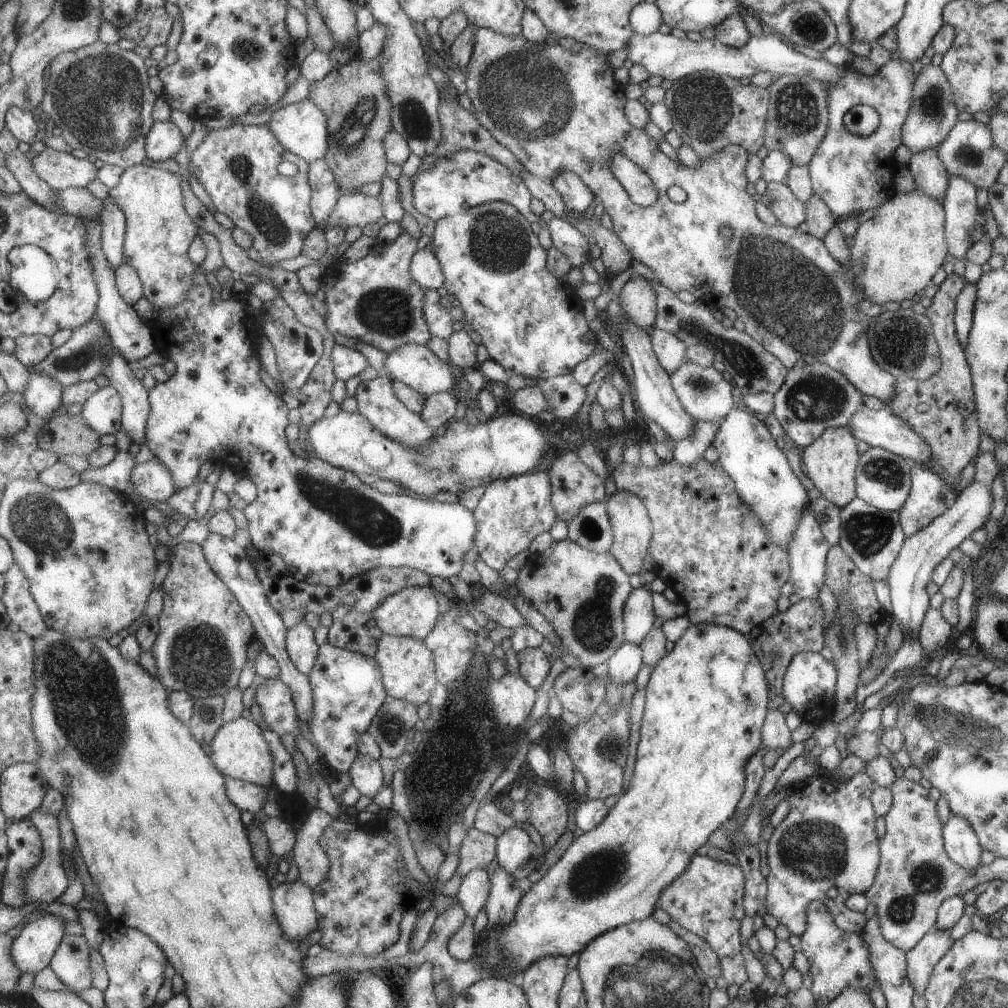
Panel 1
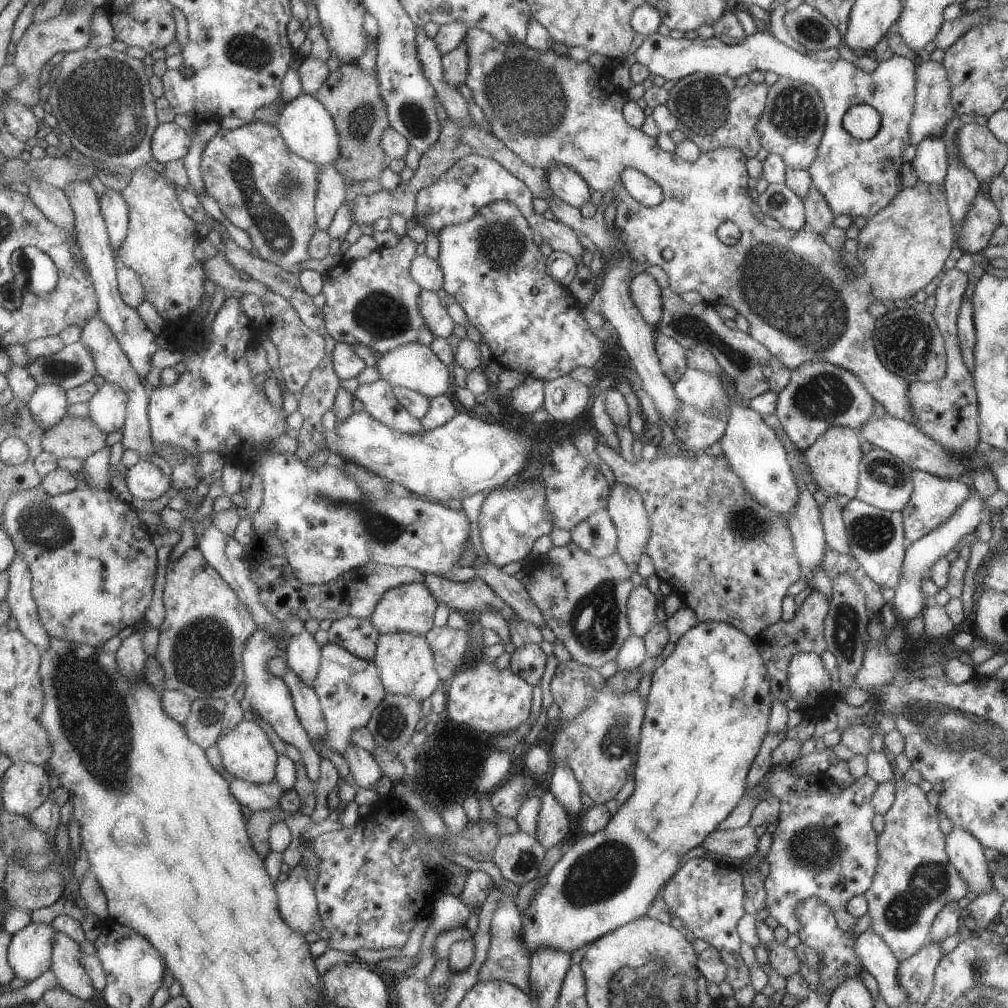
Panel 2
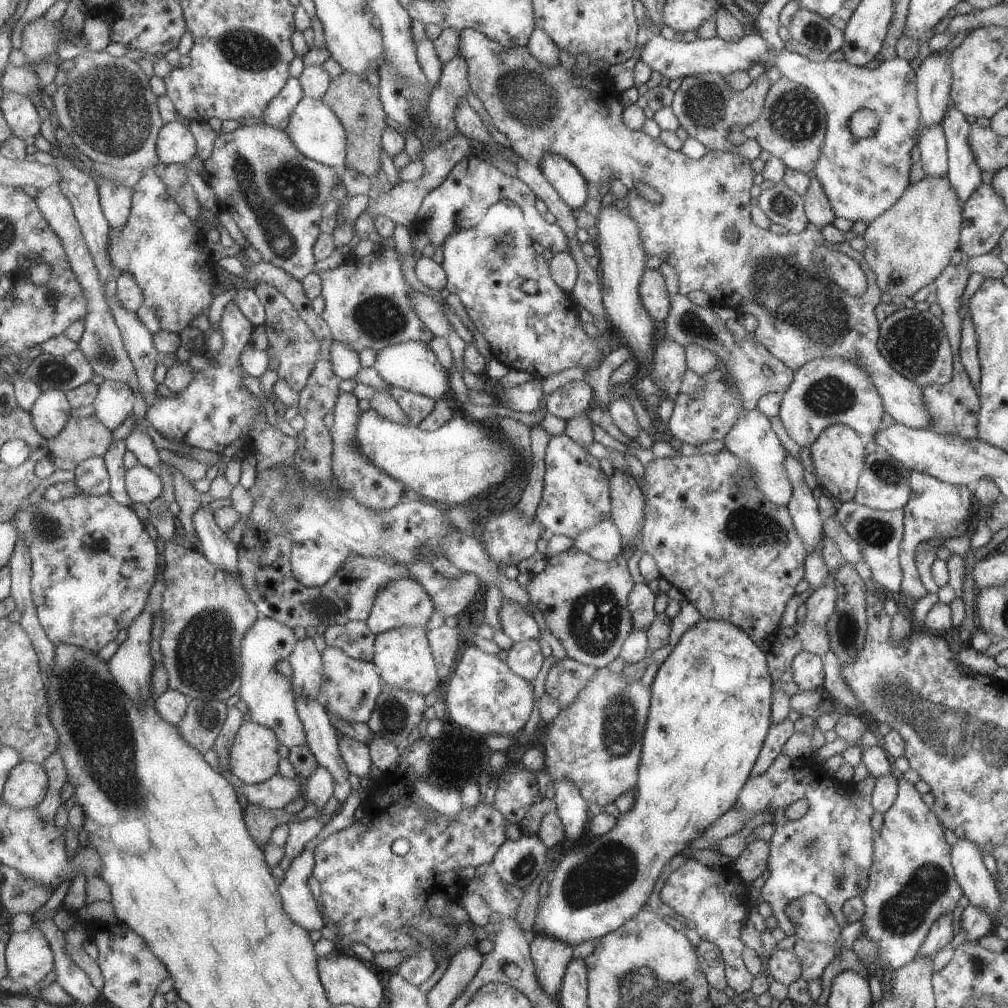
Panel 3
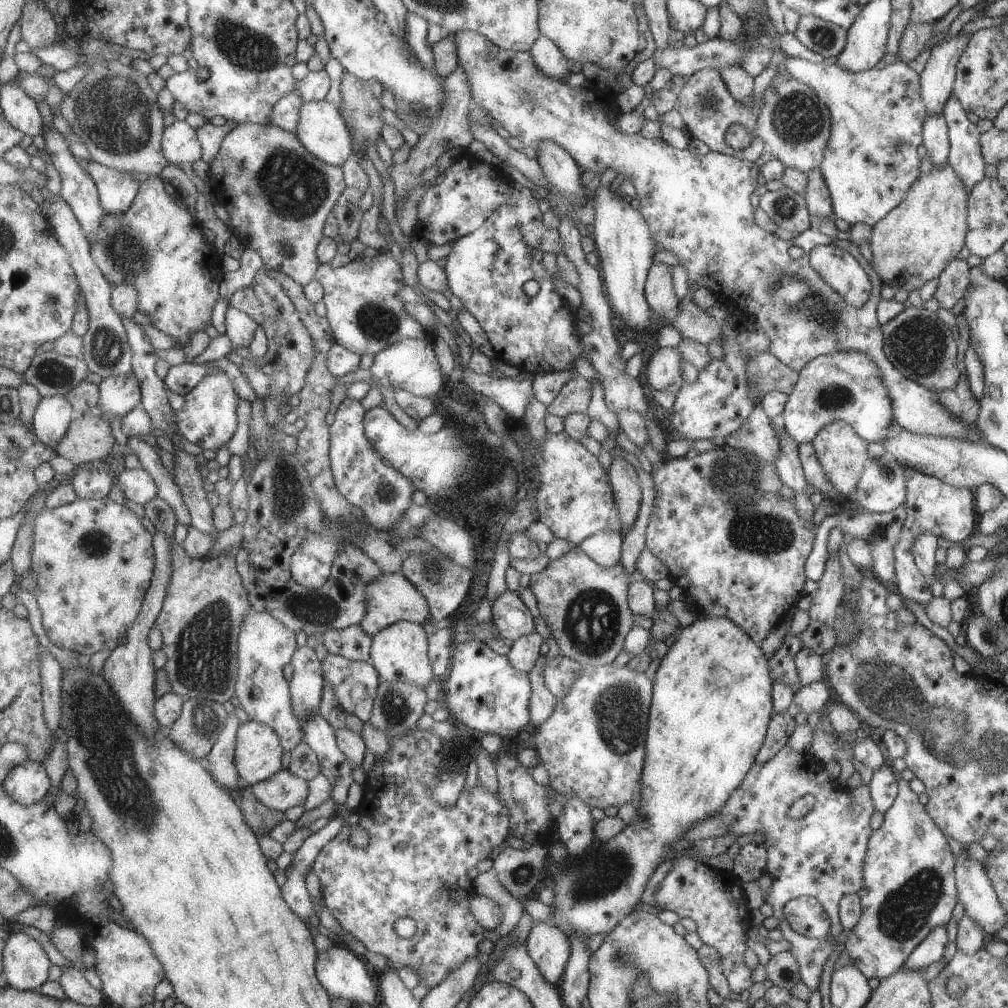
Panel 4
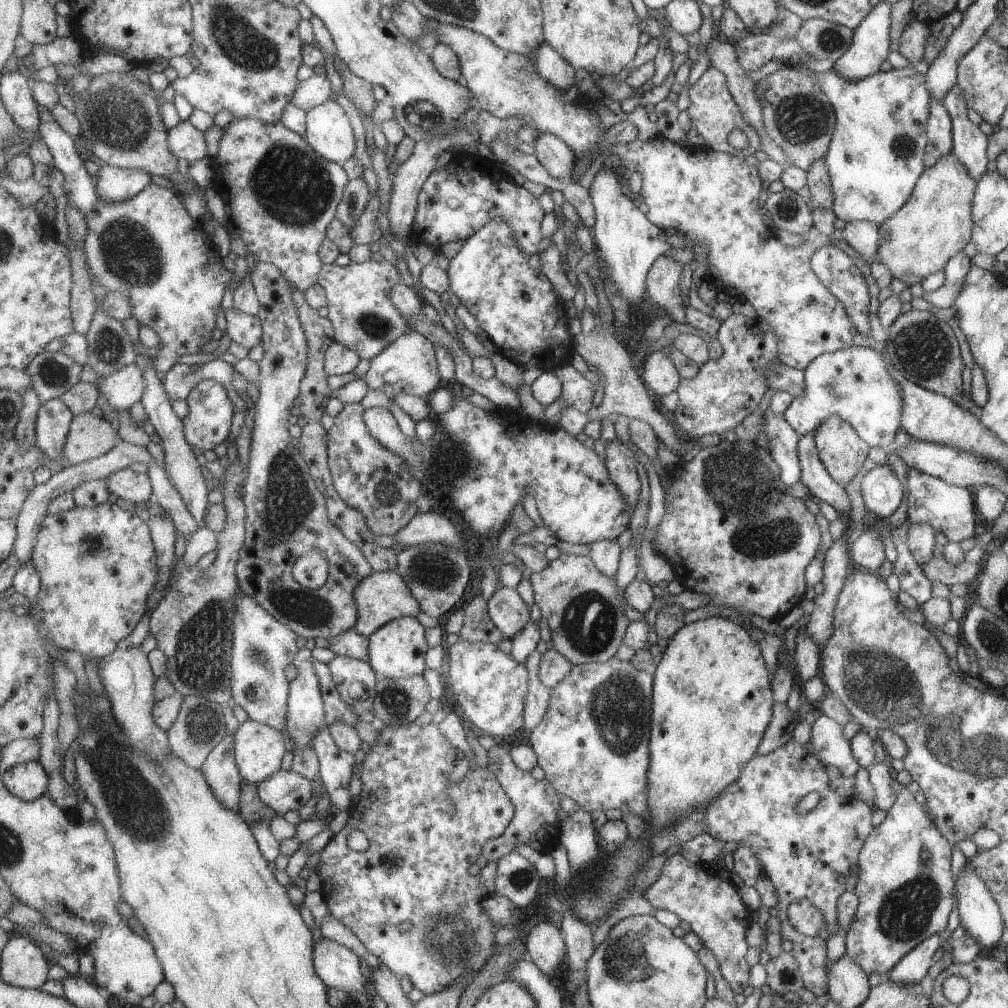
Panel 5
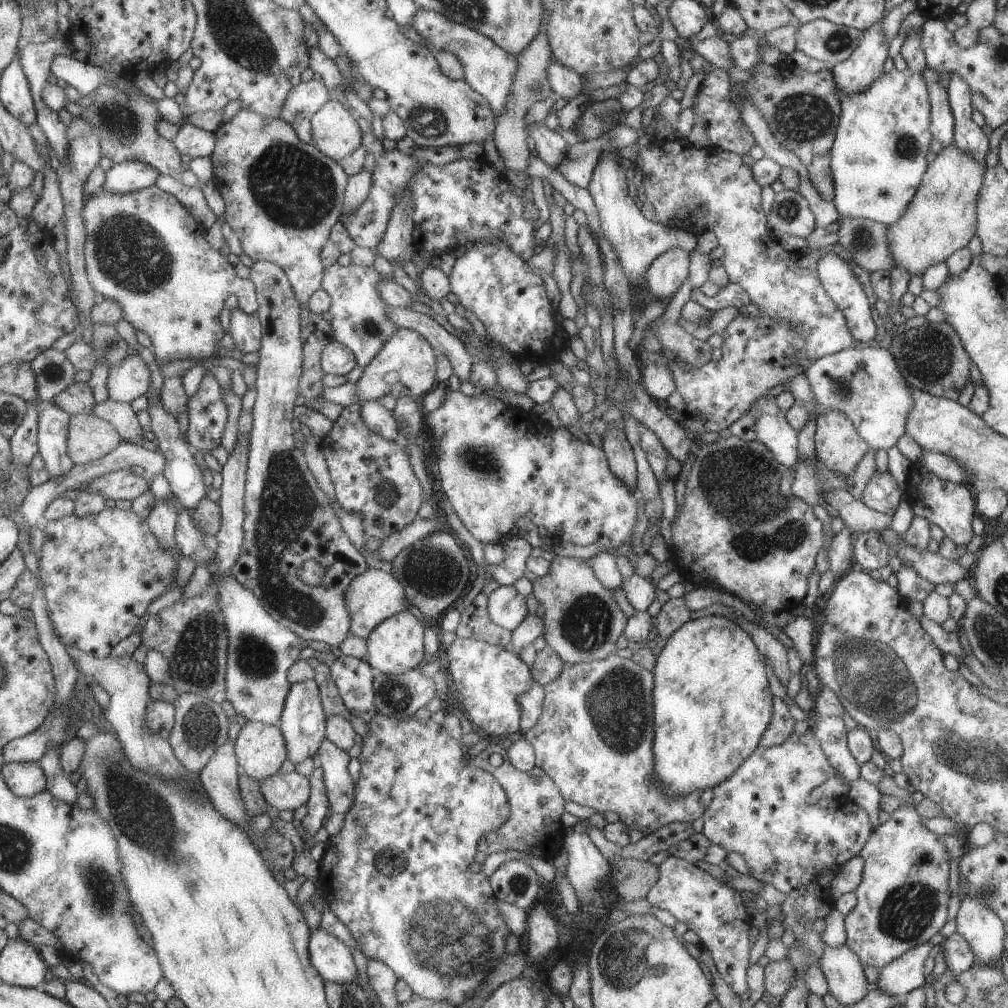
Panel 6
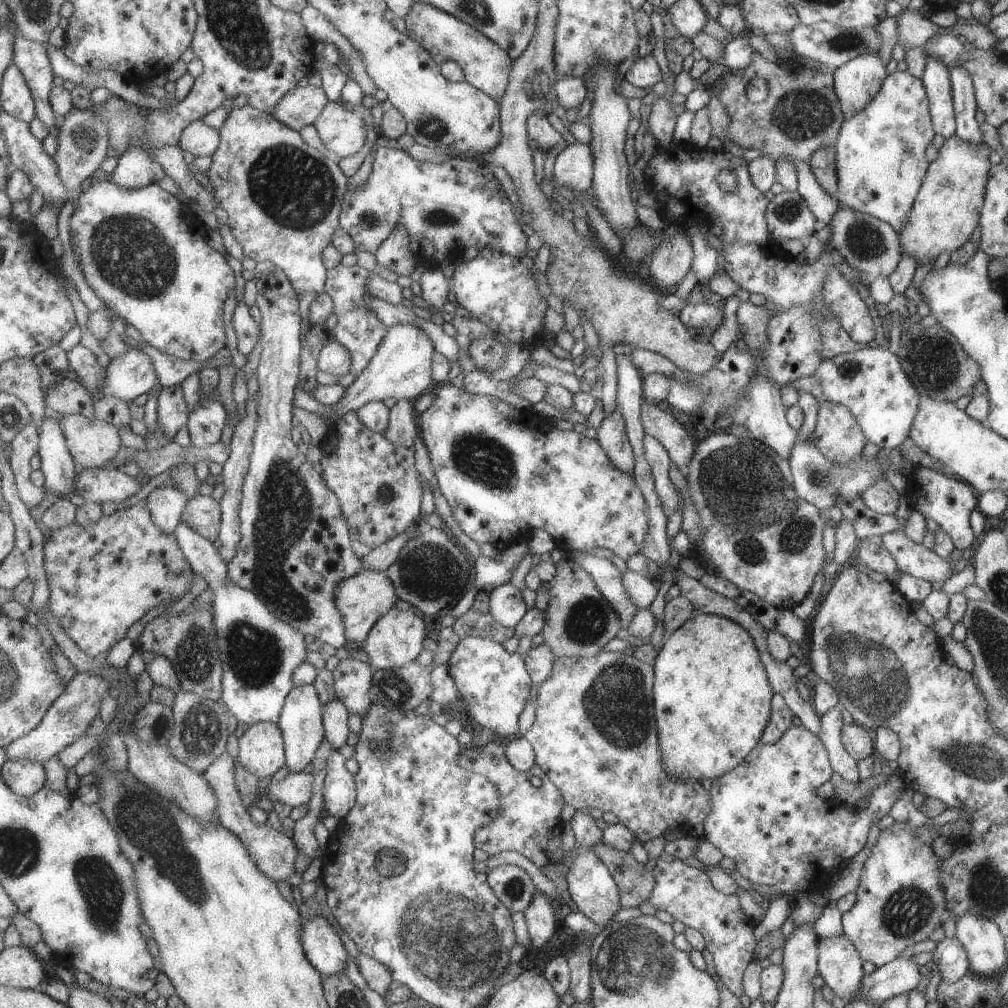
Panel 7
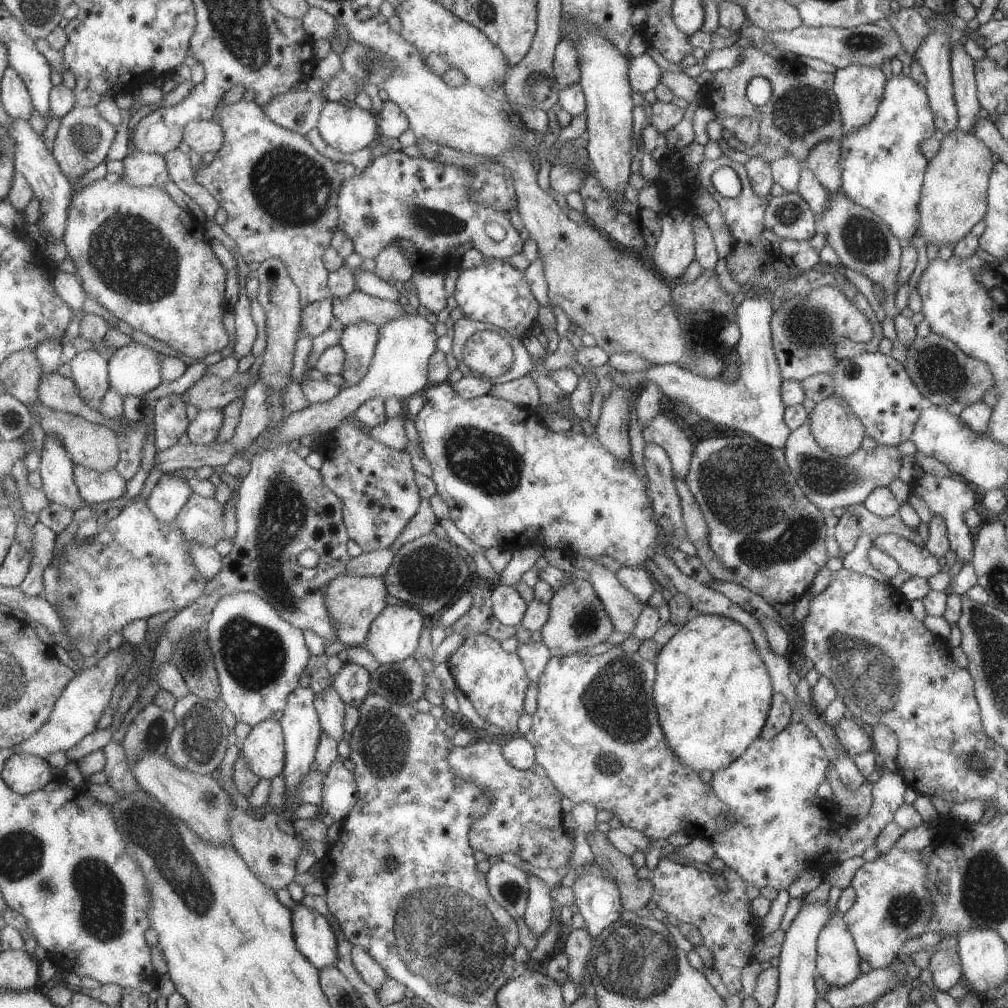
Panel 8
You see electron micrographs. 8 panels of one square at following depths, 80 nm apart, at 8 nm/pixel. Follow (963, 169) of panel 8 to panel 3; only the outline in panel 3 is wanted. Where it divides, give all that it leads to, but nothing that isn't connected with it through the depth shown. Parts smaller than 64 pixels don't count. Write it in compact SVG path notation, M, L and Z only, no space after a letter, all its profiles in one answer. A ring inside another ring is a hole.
M925 175L921 180L910 183L903 194L883 214L866 224L862 238L865 250L861 254L867 266L874 272L880 292L892 296L911 297L921 287L933 282L949 264L951 254L959 246L962 214L958 198L946 176Z

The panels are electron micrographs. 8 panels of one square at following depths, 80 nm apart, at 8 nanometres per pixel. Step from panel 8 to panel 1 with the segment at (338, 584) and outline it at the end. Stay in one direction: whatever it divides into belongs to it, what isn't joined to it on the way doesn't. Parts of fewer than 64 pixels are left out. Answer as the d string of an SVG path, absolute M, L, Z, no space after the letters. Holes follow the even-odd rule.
M413 586L399 590L385 598L380 606L370 613L383 635L425 639L433 629L438 615L437 598L431 586Z

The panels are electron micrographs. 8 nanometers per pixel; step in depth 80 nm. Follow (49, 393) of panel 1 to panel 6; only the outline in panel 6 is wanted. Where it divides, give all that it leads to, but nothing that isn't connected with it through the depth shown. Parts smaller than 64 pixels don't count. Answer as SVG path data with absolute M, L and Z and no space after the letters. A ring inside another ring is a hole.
M53 402L45 404L40 412L38 443L45 462L43 468L50 472L51 479L64 477L77 465L68 447L71 417Z

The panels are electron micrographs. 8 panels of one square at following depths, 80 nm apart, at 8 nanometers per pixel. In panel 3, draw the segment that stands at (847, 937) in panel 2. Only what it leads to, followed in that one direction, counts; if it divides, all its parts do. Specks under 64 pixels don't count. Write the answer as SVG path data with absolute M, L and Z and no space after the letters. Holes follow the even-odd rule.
M806 894L793 899L785 908L797 938L815 943L835 943L839 950L843 947L837 924L824 900L817 895Z

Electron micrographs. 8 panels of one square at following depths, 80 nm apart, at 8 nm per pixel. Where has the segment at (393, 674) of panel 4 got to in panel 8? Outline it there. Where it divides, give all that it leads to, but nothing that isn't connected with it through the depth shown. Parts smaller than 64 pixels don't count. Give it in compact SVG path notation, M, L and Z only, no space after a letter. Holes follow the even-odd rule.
M385 605L371 624L364 648L380 665L403 661L417 647L419 630L423 626L421 612L414 606Z

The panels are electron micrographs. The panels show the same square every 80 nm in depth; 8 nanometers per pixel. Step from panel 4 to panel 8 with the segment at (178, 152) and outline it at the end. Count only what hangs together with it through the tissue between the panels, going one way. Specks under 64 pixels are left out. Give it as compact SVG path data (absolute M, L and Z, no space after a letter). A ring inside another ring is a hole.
M213 119L192 120L184 128L184 142L200 156L219 152L225 141L224 128Z

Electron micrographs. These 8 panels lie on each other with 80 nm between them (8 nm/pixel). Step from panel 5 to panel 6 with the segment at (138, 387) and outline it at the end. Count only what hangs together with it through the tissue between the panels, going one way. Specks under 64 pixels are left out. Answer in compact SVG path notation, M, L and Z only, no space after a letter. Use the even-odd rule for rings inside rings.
M138 353L129 355L124 361L109 368L107 390L109 398L132 403L141 395L147 395L151 390L153 374L147 362Z

